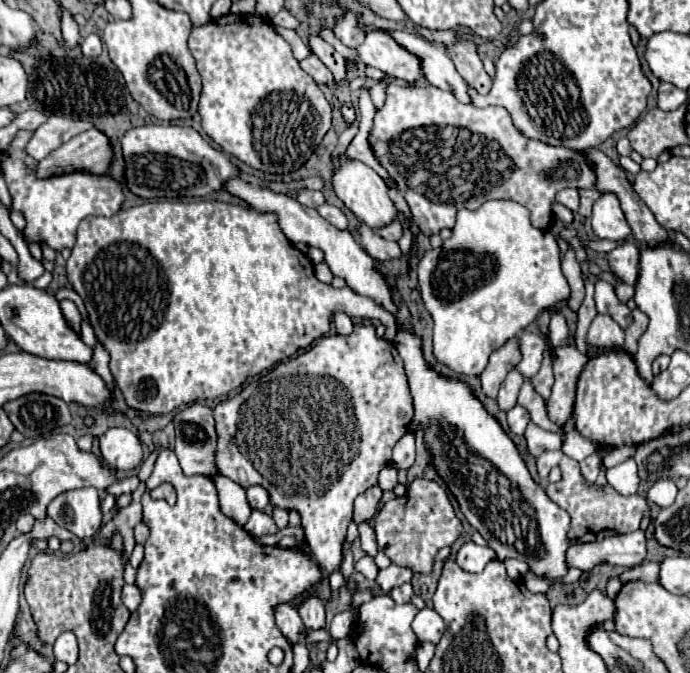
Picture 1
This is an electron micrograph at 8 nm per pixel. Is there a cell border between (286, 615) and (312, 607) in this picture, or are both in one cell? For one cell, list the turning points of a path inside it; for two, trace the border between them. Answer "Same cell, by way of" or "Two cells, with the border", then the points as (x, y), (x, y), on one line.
Two cells, with the border (297, 607), (299, 616), (301, 617), (303, 623), (303, 638)

